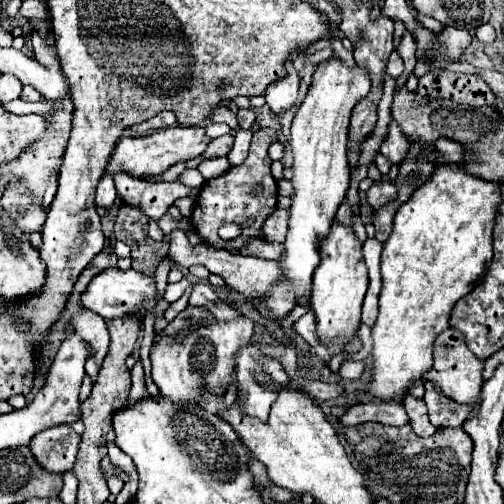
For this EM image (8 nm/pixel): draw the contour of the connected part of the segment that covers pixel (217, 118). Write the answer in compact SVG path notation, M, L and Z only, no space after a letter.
M220 104L212 113L212 124L226 123L231 129L238 129L236 115L229 108Z

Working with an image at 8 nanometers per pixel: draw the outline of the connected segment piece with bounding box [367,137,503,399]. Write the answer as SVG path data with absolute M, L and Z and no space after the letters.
M437 139L435 151L441 155L437 159L431 179L415 189L415 195L399 207L393 231L383 245L381 255L381 277L383 287L379 295L379 317L371 331L373 339L373 375L367 383L367 391L379 399L401 399L411 383L423 379L425 371L433 365L433 343L441 331L449 327L451 309L455 303L471 293L483 279L491 259L493 259L493 225L499 213L501 183L485 181L461 167L465 161L465 147L451 139Z

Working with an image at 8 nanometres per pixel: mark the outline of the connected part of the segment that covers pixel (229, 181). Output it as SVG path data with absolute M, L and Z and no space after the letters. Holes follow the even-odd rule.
M259 129L257 133L253 133L253 141L251 141L251 149L249 149L249 157L243 165L239 167L231 167L227 173L223 173L221 177L209 179L203 183L193 213L191 213L191 225L195 229L197 235L203 237L203 243L215 247L215 249L225 249L229 253L239 253L245 245L249 245L251 239L265 239L261 235L261 227L265 223L265 219L277 209L277 181L271 175L271 157L267 153L267 149L271 147L271 143L277 141L277 131L275 129ZM255 185L263 185L261 193L253 193ZM225 223L237 223L241 225L243 233L233 239L233 241L223 241L217 235L217 229Z

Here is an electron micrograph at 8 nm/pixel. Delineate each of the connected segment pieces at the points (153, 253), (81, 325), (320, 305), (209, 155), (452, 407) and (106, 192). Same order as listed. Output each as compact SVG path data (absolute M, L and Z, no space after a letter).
M135 205L119 207L117 221L115 221L115 237L117 241L123 241L131 247L131 259L133 269L143 275L153 275L157 265L163 257L169 253L167 241L153 241L145 233L145 225L149 223L149 217Z
M83 311L83 313L75 313L71 321L83 343L91 347L91 355L87 357L85 371L91 375L91 379L95 379L105 359L105 353L109 349L109 331L105 327L105 319L101 315L95 315L93 311Z
M339 221L331 223L331 235L327 235L327 239L323 239L323 247L319 247L319 253L321 253L321 261L319 261L319 267L315 269L315 275L313 275L313 303L311 303L311 307L317 317L317 337L331 351L331 355L337 355L337 353L341 353L345 343L349 343L353 339L353 333L361 323L361 305L363 305L363 297L365 297L365 291L369 285L369 273L367 273L361 243L359 243L355 231L351 227L341 225Z
M223 135L223 137L213 139L201 157L203 157L203 161L215 159L215 157L227 157L231 147L233 147L233 137L231 135Z
M425 381L425 403L429 409L429 421L435 427L461 427L463 421L471 415L473 407L463 407L443 395L439 395L431 381Z
M103 175L103 177L99 179L97 195L95 195L95 203L97 203L97 207L111 207L113 201L115 201L115 197L117 197L117 193L115 193L113 177Z

